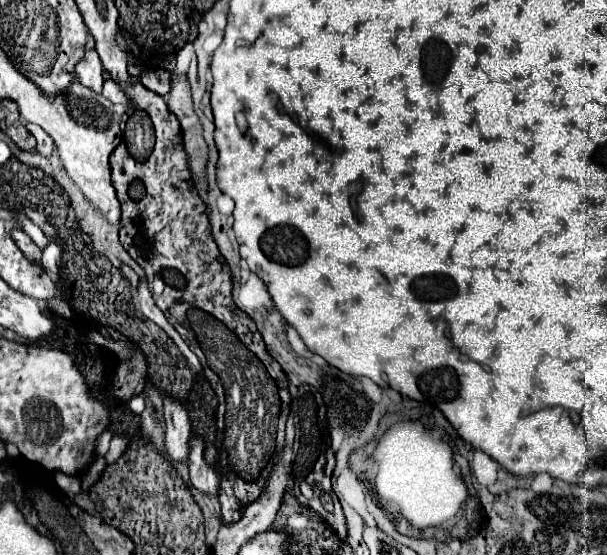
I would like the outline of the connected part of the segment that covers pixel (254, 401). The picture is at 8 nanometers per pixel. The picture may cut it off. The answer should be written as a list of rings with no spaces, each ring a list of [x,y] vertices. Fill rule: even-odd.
[[[236,313],[234,319],[234,335],[224,323],[214,321],[210,315],[206,319],[188,319],[190,327],[196,335],[196,341],[200,349],[206,355],[208,367],[220,377],[224,391],[226,391],[226,431],[224,431],[224,447],[228,451],[232,469],[246,481],[258,477],[260,469],[266,467],[266,463],[272,459],[272,453],[284,447],[284,431],[278,429],[278,443],[276,443],[276,421],[280,413],[280,397],[276,383],[272,377],[278,377],[280,389],[288,387],[288,379],[282,373],[280,365],[266,353],[264,341],[254,325],[254,321],[246,313]],[[244,345],[248,345],[250,353]],[[268,373],[270,375],[268,375]]]

